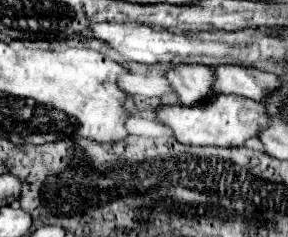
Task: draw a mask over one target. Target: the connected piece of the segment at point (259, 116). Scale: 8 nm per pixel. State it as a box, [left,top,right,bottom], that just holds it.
[156,94,268,146]

